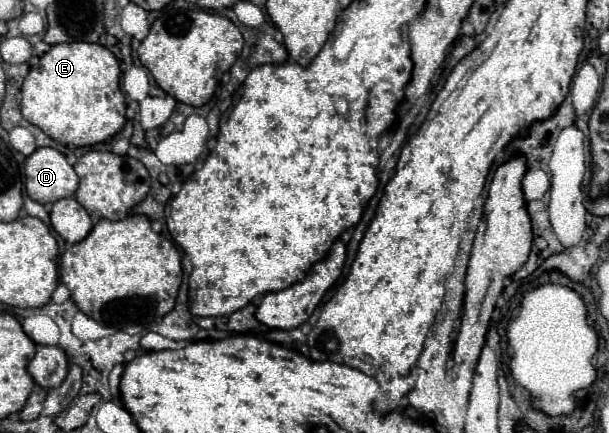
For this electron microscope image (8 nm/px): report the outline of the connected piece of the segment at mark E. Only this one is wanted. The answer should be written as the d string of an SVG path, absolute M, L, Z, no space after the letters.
M85 41L53 45L41 57L39 65L33 67L25 77L21 87L20 111L31 125L37 125L43 133L59 143L73 143L77 147L97 145L117 135L126 123L125 99L119 89L120 75L120 63L107 47Z

